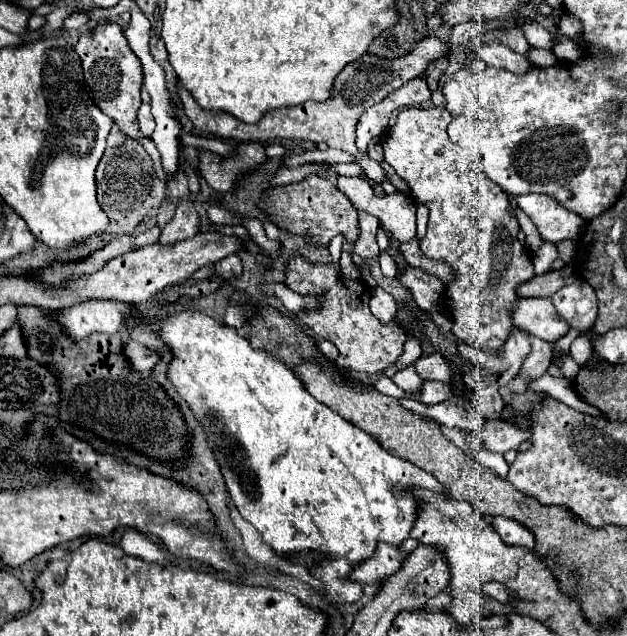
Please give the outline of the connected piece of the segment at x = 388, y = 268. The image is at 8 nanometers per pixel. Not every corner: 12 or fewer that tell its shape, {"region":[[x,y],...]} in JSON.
{"region":[[380,254],[384,276],[395,278],[398,266],[390,254]]}

